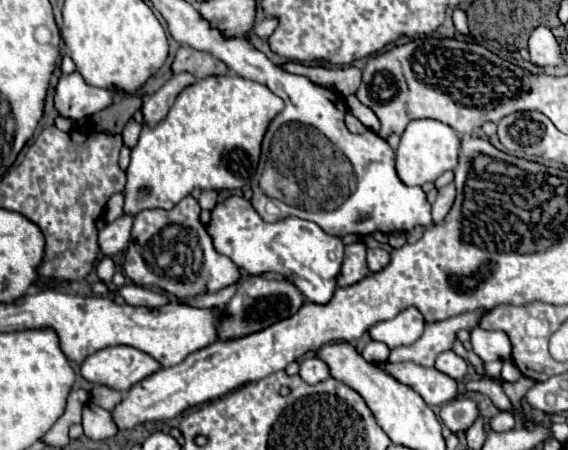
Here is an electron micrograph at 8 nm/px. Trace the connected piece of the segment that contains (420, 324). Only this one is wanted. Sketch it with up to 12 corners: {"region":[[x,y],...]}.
{"region":[[415,307],[369,329],[389,349],[411,345],[425,321]]}

